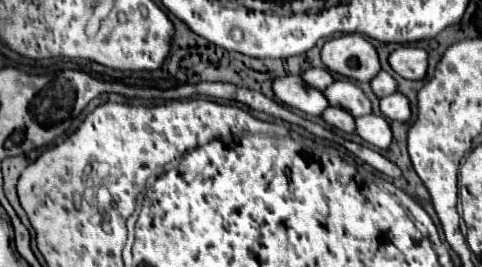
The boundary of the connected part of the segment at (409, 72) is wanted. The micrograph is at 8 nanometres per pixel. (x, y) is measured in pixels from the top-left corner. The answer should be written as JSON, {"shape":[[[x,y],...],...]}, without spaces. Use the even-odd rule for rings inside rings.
{"shape":[[[399,47],[389,55],[389,65],[405,79],[425,79],[427,75],[427,51],[421,47]]]}

